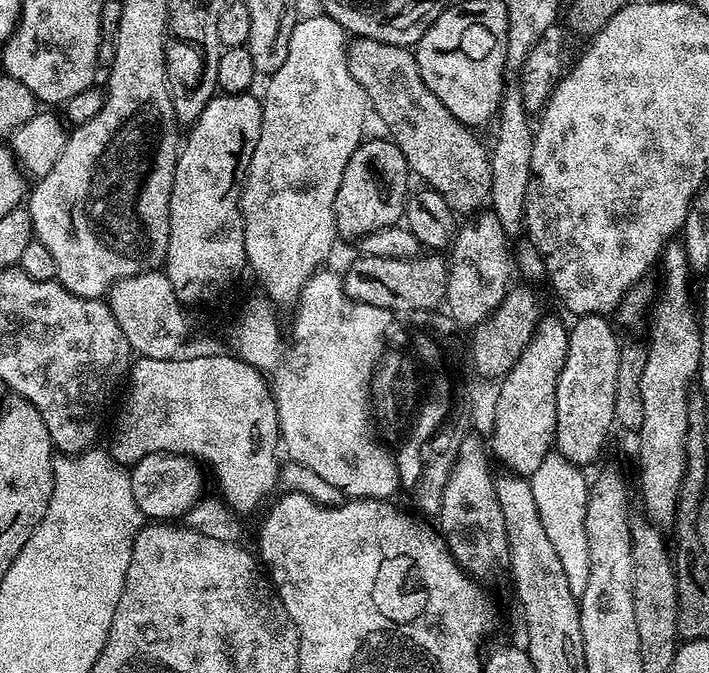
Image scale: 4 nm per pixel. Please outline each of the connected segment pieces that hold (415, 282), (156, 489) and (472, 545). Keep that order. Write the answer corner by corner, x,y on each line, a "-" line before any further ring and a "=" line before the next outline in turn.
421,254
408,260
402,258
374,258
357,255
356,261
343,273
344,291
352,300
399,312
428,312
441,307
448,292
449,261
440,254
=
155,452
142,457
130,468
132,493
140,513
152,522
172,522
183,517
205,495
203,471
197,461
183,454
=
469,434
465,438
461,449
458,450
454,468
450,470
450,476
446,482
446,494
442,494
442,510
438,517
438,531
448,546
448,552
469,576
480,582
484,582
487,576
494,575
496,567
500,563
503,565
508,558
506,522
502,518
502,506
498,506
494,471
492,472
491,466
488,465
488,456
490,460
490,448
485,437
483,440
476,434

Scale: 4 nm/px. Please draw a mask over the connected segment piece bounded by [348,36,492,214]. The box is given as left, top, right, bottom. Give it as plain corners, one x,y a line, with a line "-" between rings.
361,36
349,43
348,65
354,78
368,95
374,116
376,112
377,118
384,123
384,128
388,131
385,133
396,143
398,150
402,150
411,175
421,176
427,187
442,194
453,212
475,214
481,211
492,198
492,162
489,149
476,137
477,133
473,129
454,118
454,114
450,114
450,110
446,110
446,106
442,106
442,102
438,102
434,94
430,94
430,86
422,82
415,51
403,44
387,44

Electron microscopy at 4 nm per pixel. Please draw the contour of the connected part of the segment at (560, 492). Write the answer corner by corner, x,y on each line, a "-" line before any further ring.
553,450
530,476
534,490
534,503
538,505
538,518
546,530
553,552
562,564
566,582
578,598
586,590
586,578
590,578
590,562
586,546
586,504
588,502
589,477
583,476
581,469

